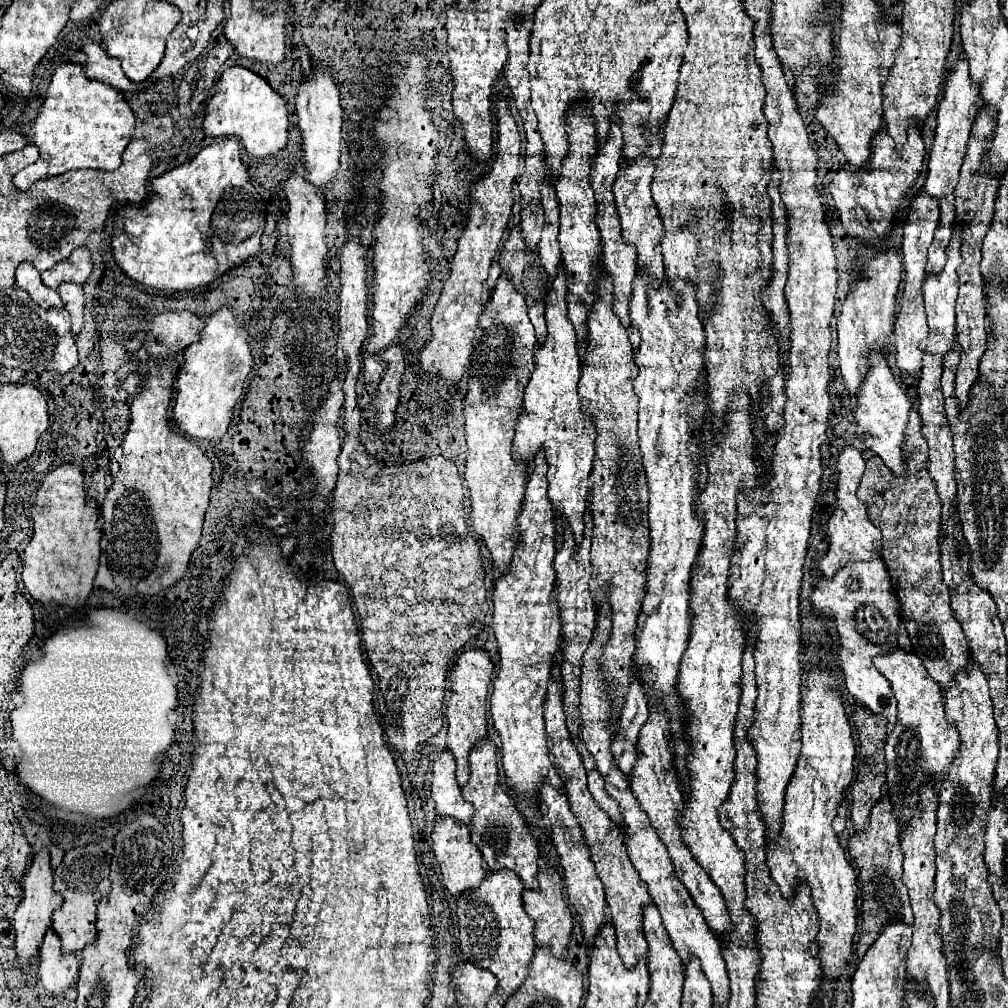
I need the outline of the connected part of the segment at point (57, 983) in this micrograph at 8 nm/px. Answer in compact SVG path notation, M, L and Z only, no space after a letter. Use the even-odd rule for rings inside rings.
M49 927L39 949L39 979L47 993L53 997L65 997L69 987L79 977L81 955L63 955L59 935Z

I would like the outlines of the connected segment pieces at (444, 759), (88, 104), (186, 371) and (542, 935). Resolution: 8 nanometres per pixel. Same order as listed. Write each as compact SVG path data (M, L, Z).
M443 751L433 763L431 795L439 817L451 817L459 825L471 823L473 807L461 797L461 789L455 781L455 761L449 751Z
M65 63L53 73L45 101L35 119L33 143L39 147L39 159L19 171L13 177L13 185L25 191L39 179L61 175L71 169L113 171L121 165L121 155L131 141L133 127L133 111L119 89L87 79L83 67L77 63Z
M221 307L209 317L201 339L185 349L185 365L177 377L177 399L173 407L173 421L185 435L195 439L219 439L227 433L233 407L253 367L247 337L249 333L237 321L233 309Z
M551 867L547 871L541 871L539 873L539 889L523 891L523 903L525 903L525 913L535 921L537 945L549 949L555 957L563 959L569 937L571 937L571 929L573 929L573 915L563 899L563 885L561 885L559 873Z

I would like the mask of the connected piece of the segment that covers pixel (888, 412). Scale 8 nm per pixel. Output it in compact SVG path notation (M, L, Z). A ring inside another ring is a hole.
M881 353L871 355L871 367L869 373L863 381L863 387L859 391L859 401L855 409L855 419L863 427L865 435L865 445L879 455L885 465L897 473L905 475L907 473L907 463L905 463L905 429L907 429L907 419L911 413L911 399L903 393L903 389L897 385L897 381L891 375L891 369Z

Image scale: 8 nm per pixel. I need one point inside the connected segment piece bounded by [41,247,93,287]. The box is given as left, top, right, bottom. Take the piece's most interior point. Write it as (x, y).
(77, 267)

